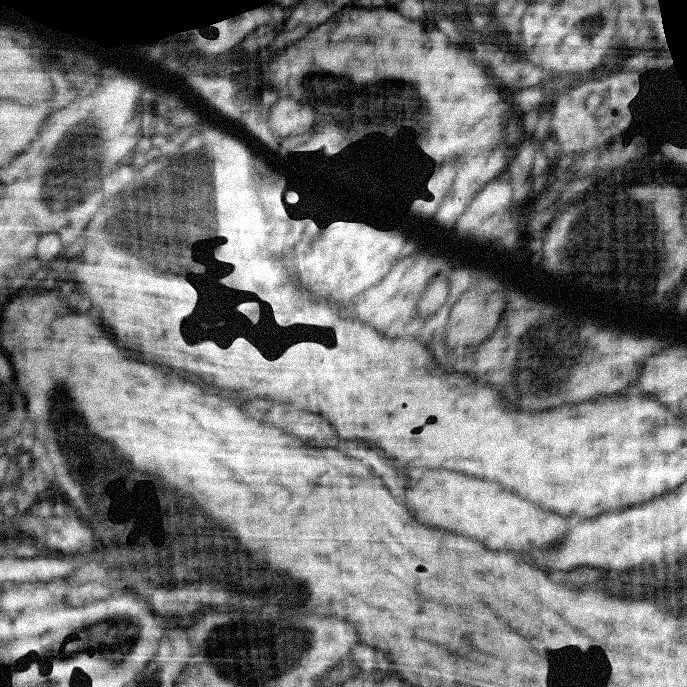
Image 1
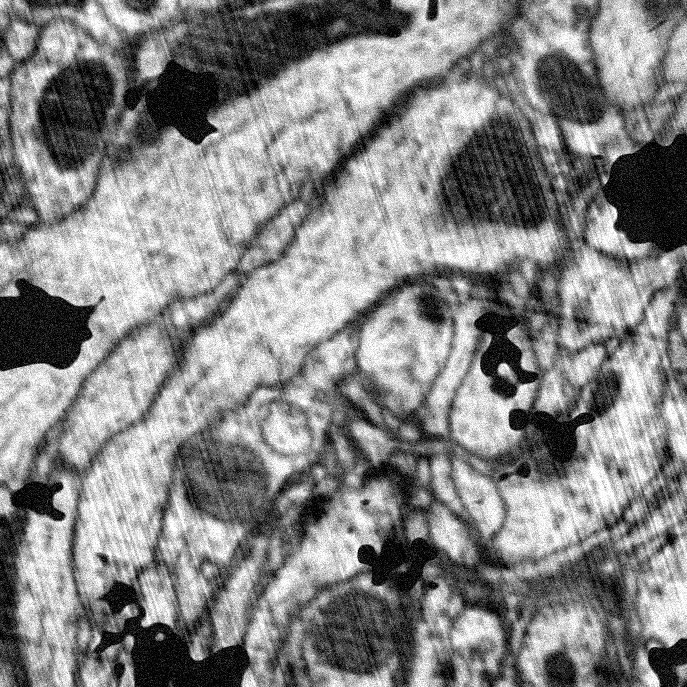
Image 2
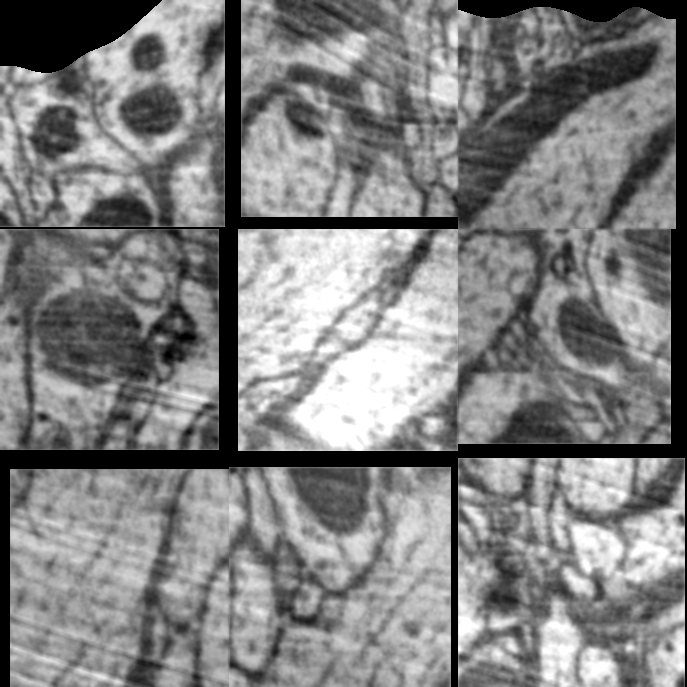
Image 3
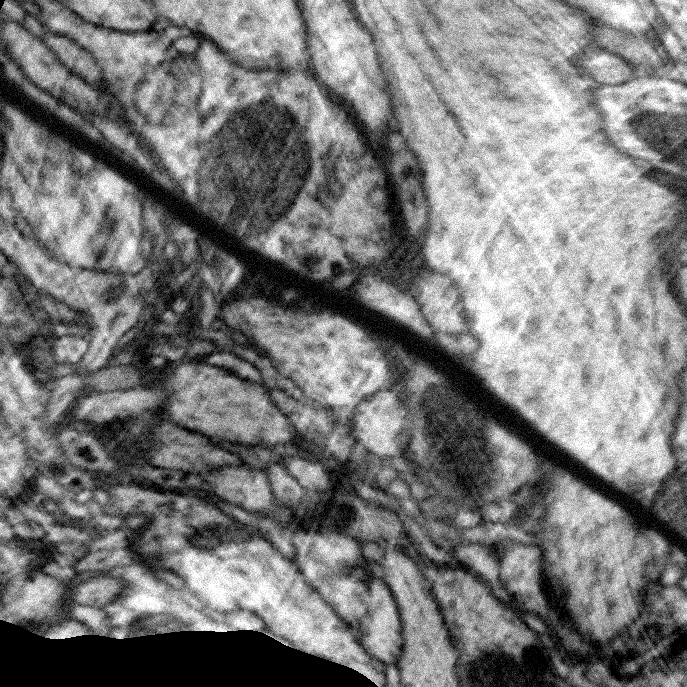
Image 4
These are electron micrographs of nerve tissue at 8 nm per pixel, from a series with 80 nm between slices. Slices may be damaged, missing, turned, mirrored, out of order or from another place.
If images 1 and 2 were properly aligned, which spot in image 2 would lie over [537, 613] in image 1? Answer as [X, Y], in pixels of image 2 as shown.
[19, 406]

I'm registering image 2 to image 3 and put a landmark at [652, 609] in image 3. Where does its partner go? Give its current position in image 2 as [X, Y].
[535, 584]

